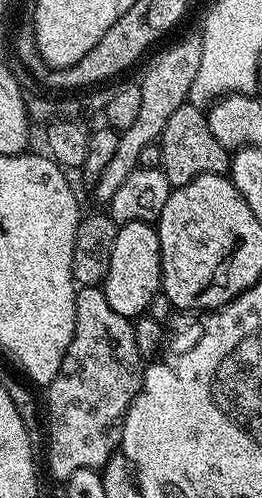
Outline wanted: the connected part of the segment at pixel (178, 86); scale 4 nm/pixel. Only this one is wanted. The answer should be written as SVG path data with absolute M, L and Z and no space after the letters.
M184 37L173 45L168 45L148 65L144 78L138 81L142 91L142 107L138 110L138 119L130 123L120 133L118 147L114 150L114 156L110 163L101 171L100 176L95 178L97 206L107 206L114 195L122 188L122 183L133 171L138 168L142 147L159 142L162 131L166 127L166 119L178 111L188 101L188 92L194 83L194 75L198 75L198 67L202 63L202 43L200 37Z

